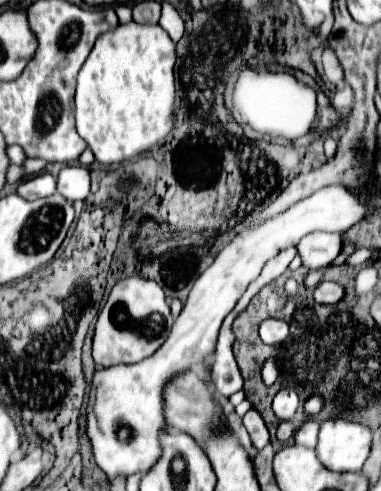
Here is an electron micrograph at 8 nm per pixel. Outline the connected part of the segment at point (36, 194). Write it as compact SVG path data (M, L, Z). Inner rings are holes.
M43 172L39 176L33 176L29 180L23 180L19 186L17 186L17 194L21 198L45 198L45 196L51 196L55 192L55 176Z

